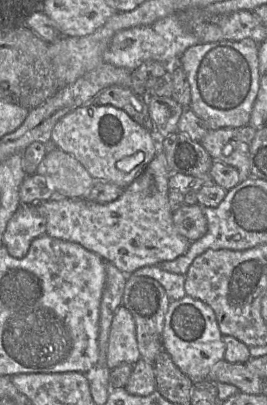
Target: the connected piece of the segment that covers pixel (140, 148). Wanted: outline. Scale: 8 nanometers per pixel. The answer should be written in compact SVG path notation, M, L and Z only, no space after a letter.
M88 104L63 116L51 132L51 144L79 161L96 181L112 182L126 189L139 176L155 156L150 133L133 120L124 110L112 105Z

